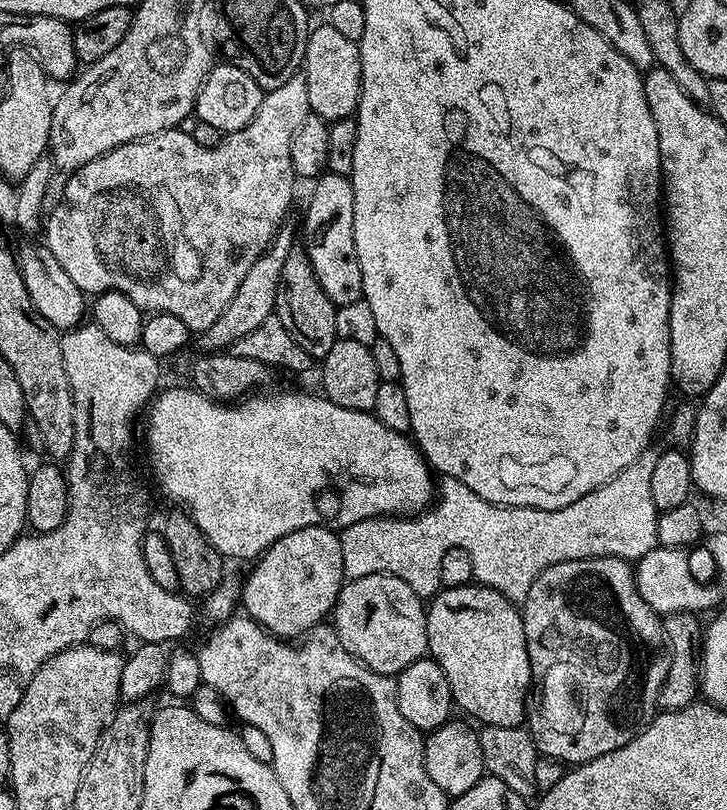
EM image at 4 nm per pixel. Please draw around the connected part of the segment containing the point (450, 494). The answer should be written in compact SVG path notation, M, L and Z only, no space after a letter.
M649 450L642 454L638 454L638 458L634 458L634 462L630 462L630 466L626 466L626 470L622 470L617 476L610 478L610 482L606 482L602 486L590 490L590 494L578 498L578 502L574 502L570 506L562 506L558 510L508 508L505 504L491 504L490 502L486 502L486 498L478 498L478 494L474 494L474 490L470 490L470 486L465 486L463 482L458 482L458 478L440 476L438 480L438 495L435 497L434 503L427 510L419 514L371 516L368 520L354 522L350 527L343 529L343 531L339 533L340 545L342 546L342 566L344 567L344 575L348 580L357 580L358 578L366 578L366 574L382 574L384 572L388 576L402 578L402 582L406 582L406 586L410 586L410 590L414 590L414 594L418 594L422 598L431 598L435 596L438 591L440 563L442 562L442 557L446 554L446 550L461 548L462 550L466 550L466 554L470 554L472 578L475 583L485 584L487 588L498 590L498 594L502 594L507 600L511 600L512 603L517 606L523 605L526 594L530 594L530 586L534 586L538 574L542 574L542 570L546 570L558 562L585 560L586 558L598 558L599 556L617 556L623 560L635 562L641 560L646 554L650 554L650 550L654 550L658 546L656 542L656 518L658 513L654 506L654 498L650 494L650 477L654 475L654 462L658 462L659 457L660 452L656 450Z

